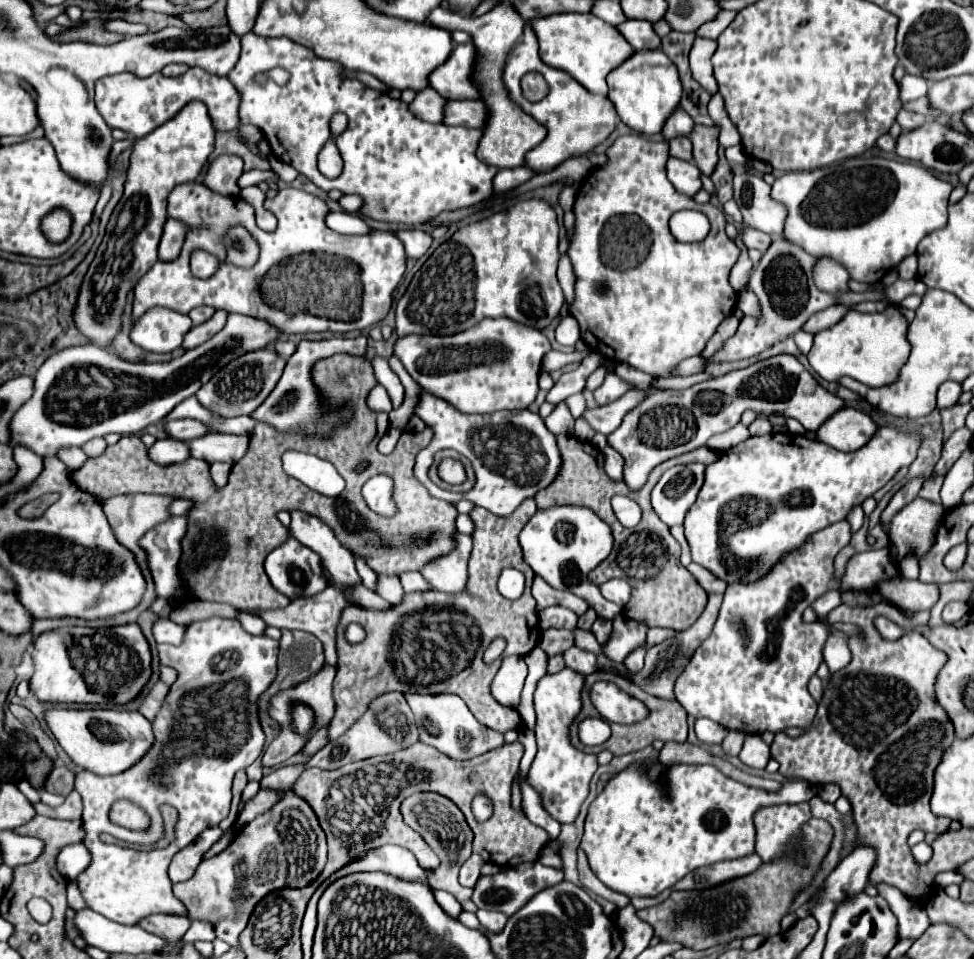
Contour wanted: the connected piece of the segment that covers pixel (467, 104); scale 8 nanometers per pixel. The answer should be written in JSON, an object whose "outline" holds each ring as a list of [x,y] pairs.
{"outline":[[[447,101],[447,107],[445,107],[447,125],[485,129],[487,121],[489,121],[489,109],[483,101]]]}

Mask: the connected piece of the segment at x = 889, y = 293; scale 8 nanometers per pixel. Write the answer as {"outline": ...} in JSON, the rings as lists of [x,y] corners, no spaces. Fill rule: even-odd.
{"outline":[[[897,279],[893,285],[885,287],[885,297],[889,299],[889,303],[901,303],[907,295],[923,295],[927,291],[927,287],[919,281],[919,279],[911,279],[911,281],[903,281]]]}

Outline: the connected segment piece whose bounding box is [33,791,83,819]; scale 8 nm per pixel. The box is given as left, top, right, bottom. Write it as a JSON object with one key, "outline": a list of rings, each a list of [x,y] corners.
{"outline":[[[71,791],[65,797],[65,803],[59,807],[49,807],[45,803],[37,803],[33,807],[35,807],[37,815],[47,815],[53,819],[81,819],[81,815],[83,815],[83,803],[81,803],[81,797],[77,791]]]}

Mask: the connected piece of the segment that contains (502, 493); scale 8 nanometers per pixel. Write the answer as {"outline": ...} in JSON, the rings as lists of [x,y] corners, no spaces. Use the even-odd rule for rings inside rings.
{"outline":[[[423,393],[415,409],[415,415],[419,415],[433,429],[431,443],[417,455],[415,477],[437,499],[449,503],[469,499],[495,515],[509,515],[519,507],[521,501],[525,501],[527,497],[535,497],[539,489],[551,485],[551,481],[555,481],[555,477],[559,475],[559,467],[563,461],[557,447],[557,437],[545,427],[543,419],[537,413],[523,409],[497,411],[489,415],[465,415],[459,413],[451,403],[441,401],[431,393]],[[441,449],[455,449],[461,455],[469,457],[477,473],[477,483],[471,487],[471,491],[451,493],[431,483],[427,471],[433,465],[435,453]]]}

